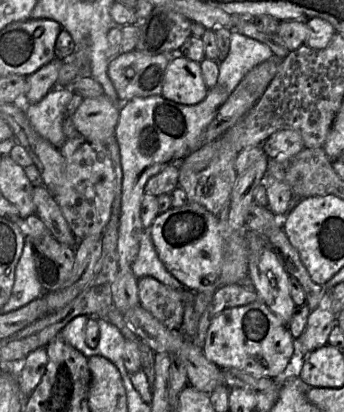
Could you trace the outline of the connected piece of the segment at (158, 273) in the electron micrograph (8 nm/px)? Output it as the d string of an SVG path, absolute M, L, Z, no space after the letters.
M146 231L140 240L139 252L132 265L132 271L137 279L151 276L171 288L188 290L160 260L149 231Z

